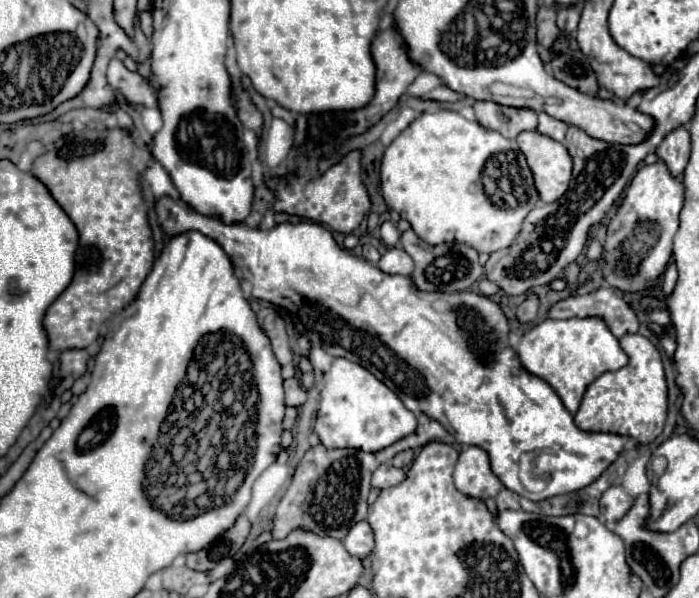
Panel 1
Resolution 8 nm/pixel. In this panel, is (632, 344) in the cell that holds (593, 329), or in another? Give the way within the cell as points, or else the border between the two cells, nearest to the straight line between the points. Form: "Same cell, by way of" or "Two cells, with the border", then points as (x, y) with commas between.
Two cells, with the border (588, 386), (600, 375), (622, 369), (622, 367), (629, 363), (629, 357), (624, 349), (622, 349), (619, 338)

